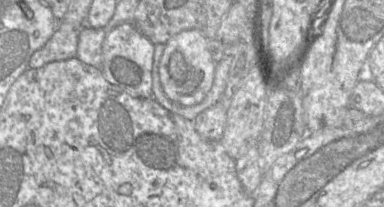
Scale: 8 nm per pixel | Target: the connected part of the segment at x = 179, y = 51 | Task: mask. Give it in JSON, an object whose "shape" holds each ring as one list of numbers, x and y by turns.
{"shape":[[196,29,184,30,165,44,158,72,162,89,174,103,192,106,203,101,214,80,215,63,209,50,208,39]]}

